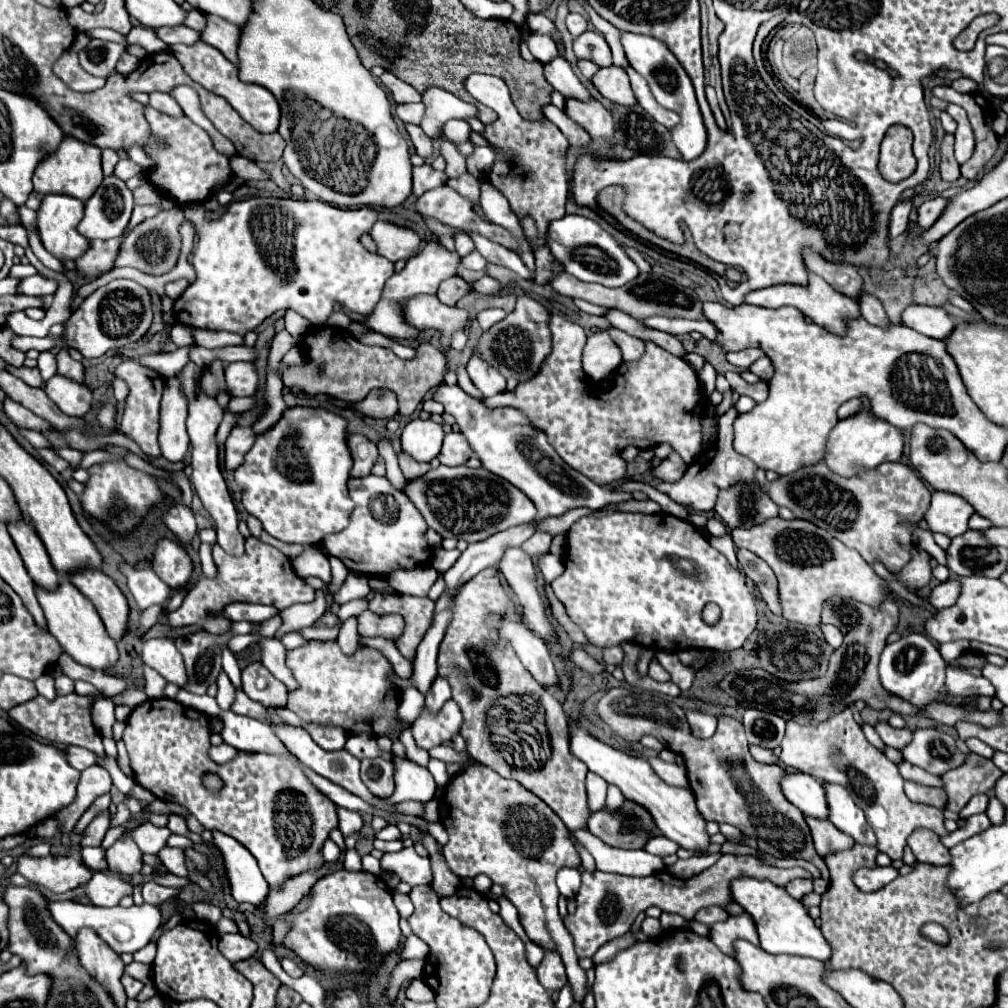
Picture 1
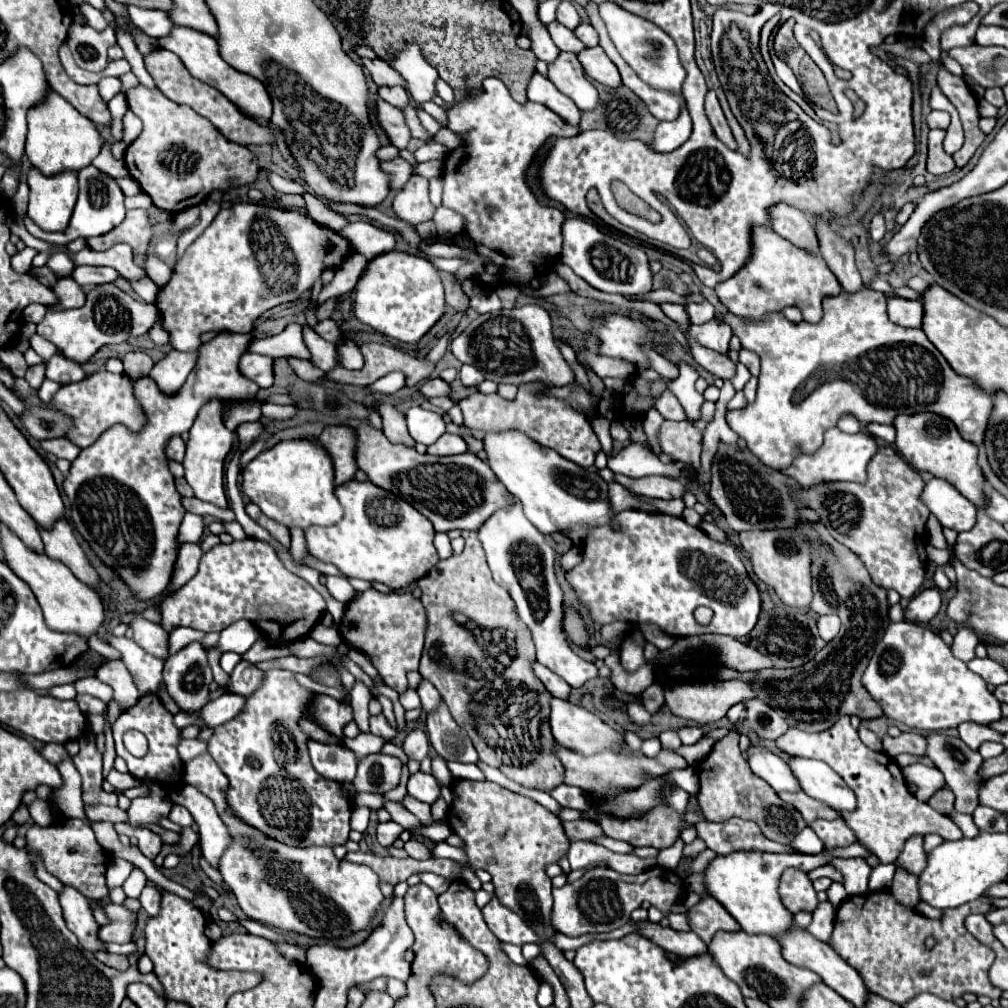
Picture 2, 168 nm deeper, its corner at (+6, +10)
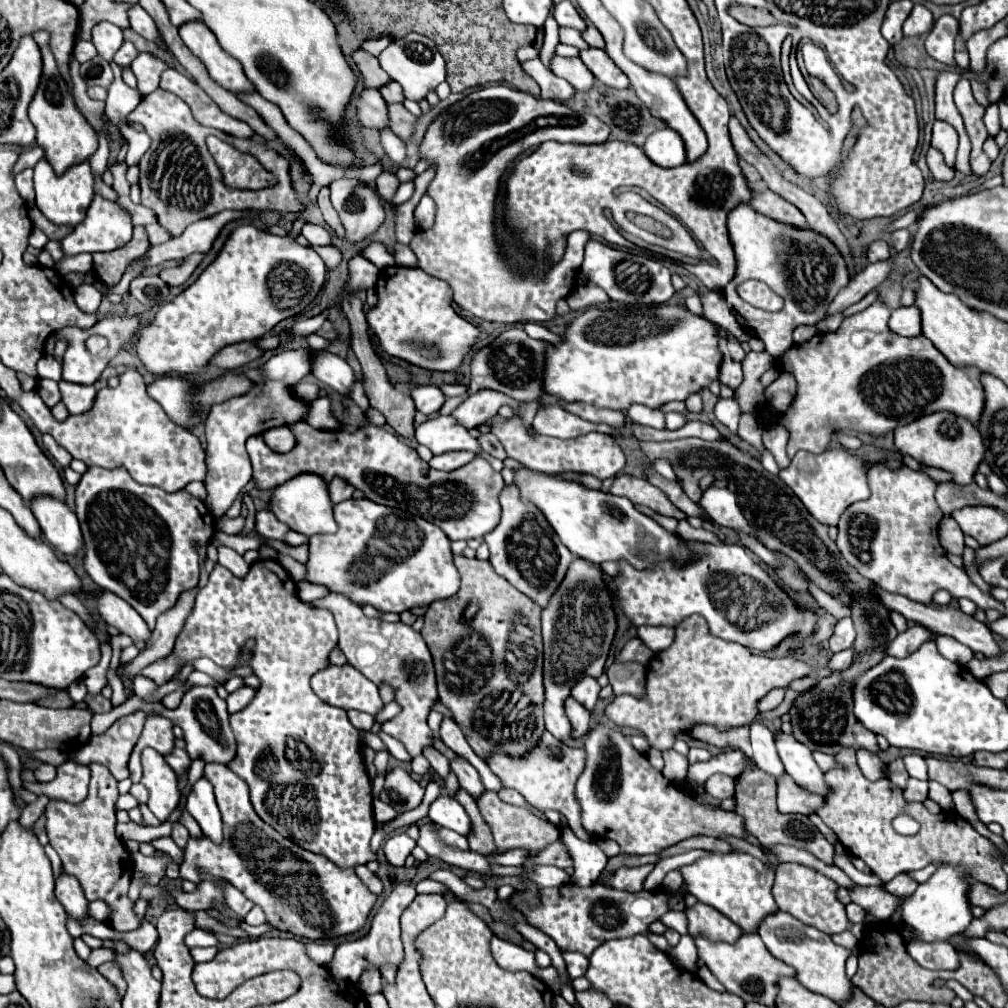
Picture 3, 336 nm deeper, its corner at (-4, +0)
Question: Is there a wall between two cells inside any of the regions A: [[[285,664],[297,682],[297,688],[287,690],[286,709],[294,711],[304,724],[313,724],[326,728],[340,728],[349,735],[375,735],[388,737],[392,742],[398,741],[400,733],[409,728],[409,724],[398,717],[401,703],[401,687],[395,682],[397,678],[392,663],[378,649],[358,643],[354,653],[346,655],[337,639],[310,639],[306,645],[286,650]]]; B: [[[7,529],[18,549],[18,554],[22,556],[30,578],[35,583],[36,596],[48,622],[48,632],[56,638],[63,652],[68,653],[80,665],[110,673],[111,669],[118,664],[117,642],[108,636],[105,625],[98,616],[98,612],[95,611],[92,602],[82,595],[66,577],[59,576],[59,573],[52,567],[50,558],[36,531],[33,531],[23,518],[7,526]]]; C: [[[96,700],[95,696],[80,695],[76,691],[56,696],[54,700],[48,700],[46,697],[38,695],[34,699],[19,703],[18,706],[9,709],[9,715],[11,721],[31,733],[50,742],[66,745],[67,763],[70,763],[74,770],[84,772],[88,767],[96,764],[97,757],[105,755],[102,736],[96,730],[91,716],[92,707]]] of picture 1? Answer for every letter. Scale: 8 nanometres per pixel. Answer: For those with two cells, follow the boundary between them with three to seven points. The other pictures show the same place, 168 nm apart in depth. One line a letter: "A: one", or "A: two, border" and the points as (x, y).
A: one
B: two, border (62, 577), (53, 590), (46, 590), (41, 586), (36, 586)
C: two, border (67, 746), (81, 746), (91, 750), (97, 756)

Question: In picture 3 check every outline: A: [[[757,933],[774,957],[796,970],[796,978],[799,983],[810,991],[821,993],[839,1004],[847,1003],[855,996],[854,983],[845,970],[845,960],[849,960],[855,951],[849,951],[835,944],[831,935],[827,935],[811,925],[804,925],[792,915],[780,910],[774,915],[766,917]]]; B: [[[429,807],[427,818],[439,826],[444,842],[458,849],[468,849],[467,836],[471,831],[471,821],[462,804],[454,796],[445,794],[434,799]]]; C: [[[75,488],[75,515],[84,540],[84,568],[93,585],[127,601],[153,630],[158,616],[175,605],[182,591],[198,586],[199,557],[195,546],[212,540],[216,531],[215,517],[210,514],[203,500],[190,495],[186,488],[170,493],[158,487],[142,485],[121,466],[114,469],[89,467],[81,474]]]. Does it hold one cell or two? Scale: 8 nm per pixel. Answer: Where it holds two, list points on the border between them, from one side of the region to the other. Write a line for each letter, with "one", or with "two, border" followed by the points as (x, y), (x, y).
A: one
B: two, border (439, 826), (454, 830), (466, 837)
C: one

